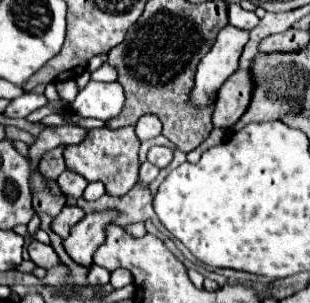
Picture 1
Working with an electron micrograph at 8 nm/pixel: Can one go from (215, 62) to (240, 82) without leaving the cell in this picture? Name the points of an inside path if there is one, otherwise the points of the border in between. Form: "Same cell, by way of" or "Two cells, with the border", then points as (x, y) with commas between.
Two cells, with the border (211, 109), (220, 88), (238, 69)

